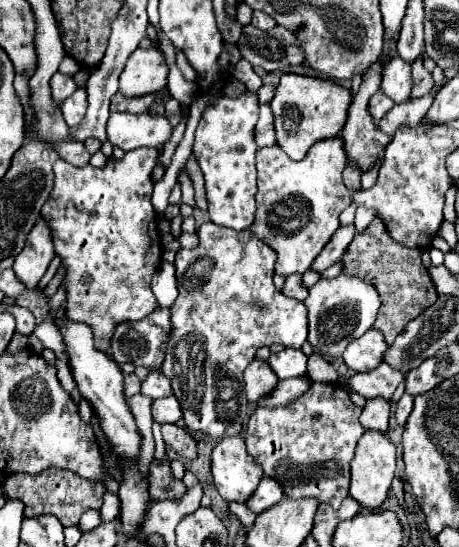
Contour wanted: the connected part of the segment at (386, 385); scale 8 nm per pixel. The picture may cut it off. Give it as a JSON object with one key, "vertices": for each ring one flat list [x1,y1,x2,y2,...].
{"vertices":[[379,364,371,372,361,372,345,380,345,388,357,392,363,398,385,398,391,400,399,382,403,382,403,372,395,372,395,368,387,364]]}

